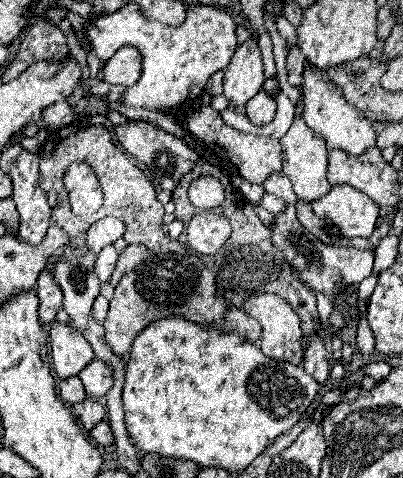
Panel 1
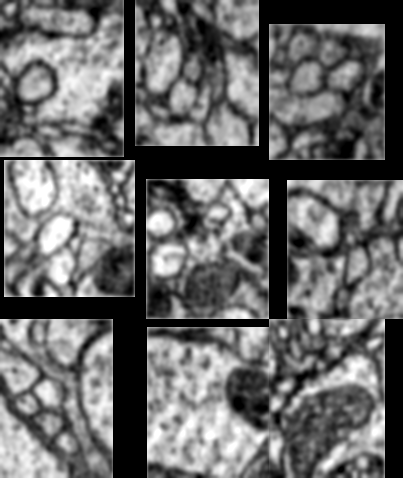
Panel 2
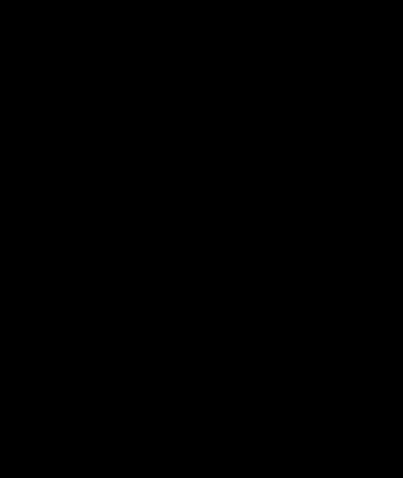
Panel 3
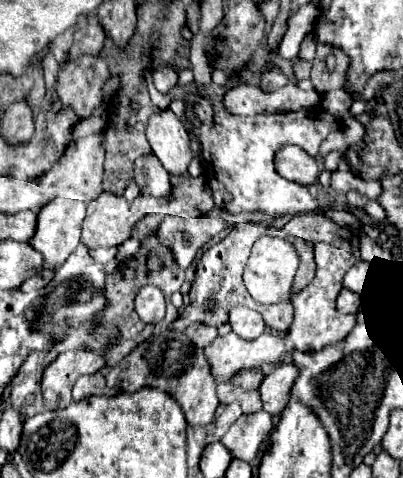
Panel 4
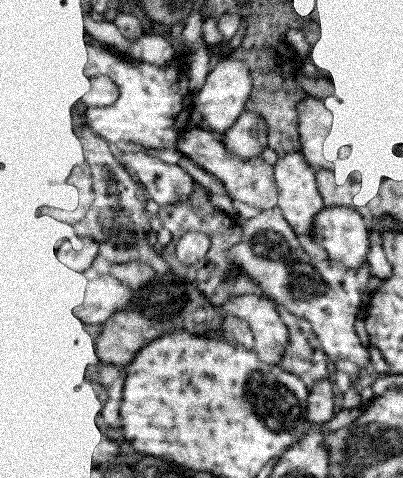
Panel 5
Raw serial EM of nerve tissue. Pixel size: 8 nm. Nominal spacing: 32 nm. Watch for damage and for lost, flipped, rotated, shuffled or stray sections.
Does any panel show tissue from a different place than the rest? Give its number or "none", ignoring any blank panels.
none

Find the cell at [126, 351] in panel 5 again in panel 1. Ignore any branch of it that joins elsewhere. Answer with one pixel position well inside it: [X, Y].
[167, 285]

